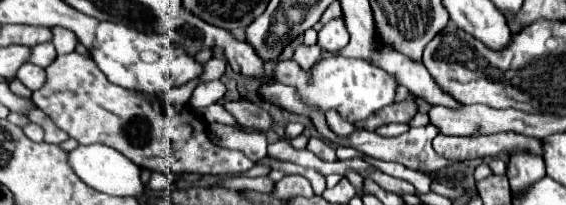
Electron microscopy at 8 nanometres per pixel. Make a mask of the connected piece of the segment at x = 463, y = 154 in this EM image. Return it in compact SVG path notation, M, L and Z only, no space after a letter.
M503 132L493 136L477 136L477 138L459 138L459 136L443 136L437 134L433 138L433 150L451 160L475 160L485 156L497 156L501 152L517 152L529 150L533 154L541 154L541 140L521 136L515 132Z

